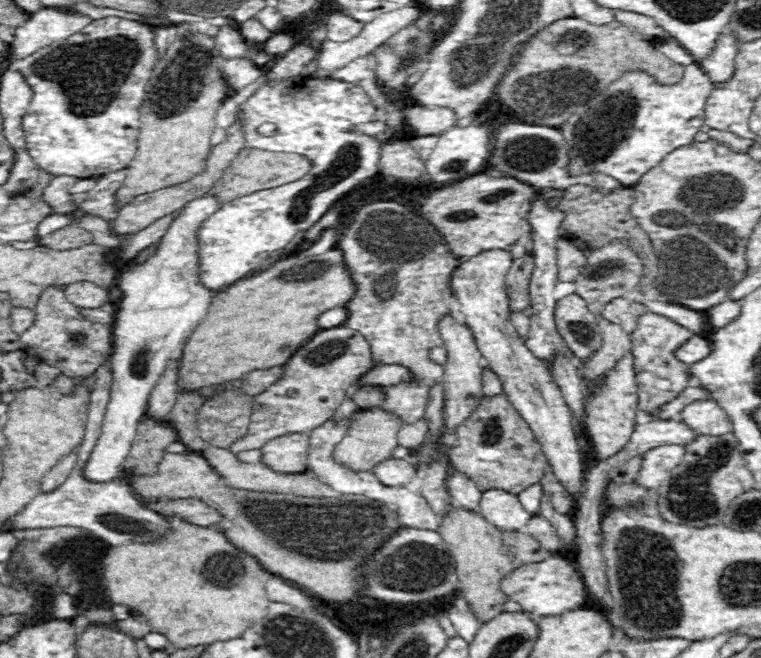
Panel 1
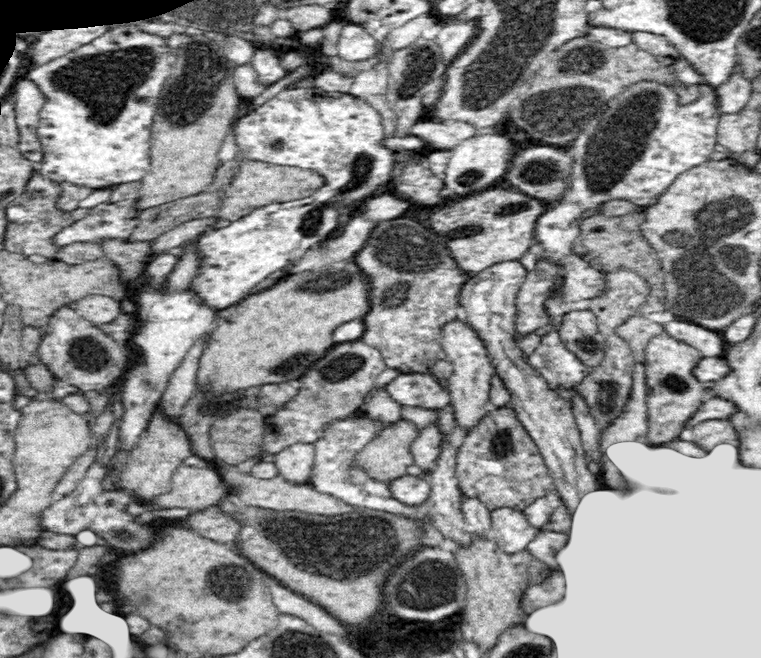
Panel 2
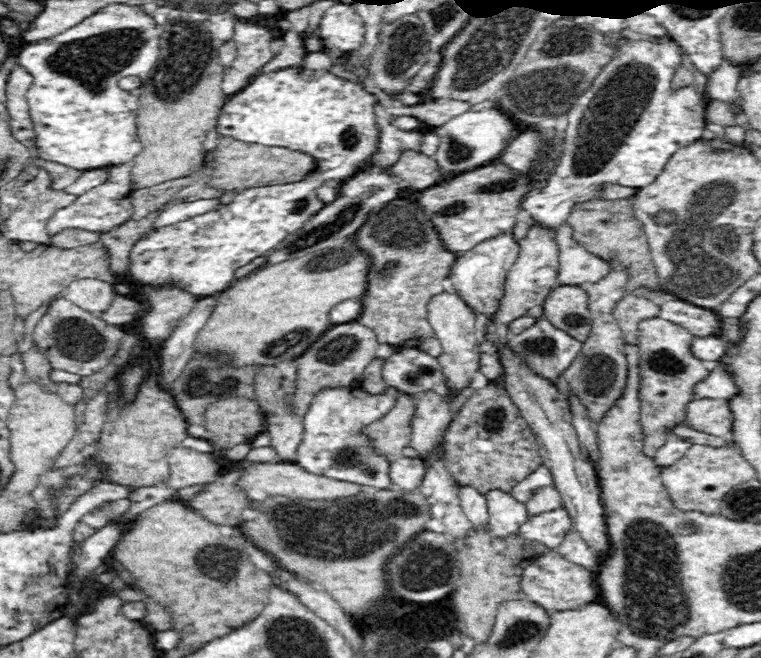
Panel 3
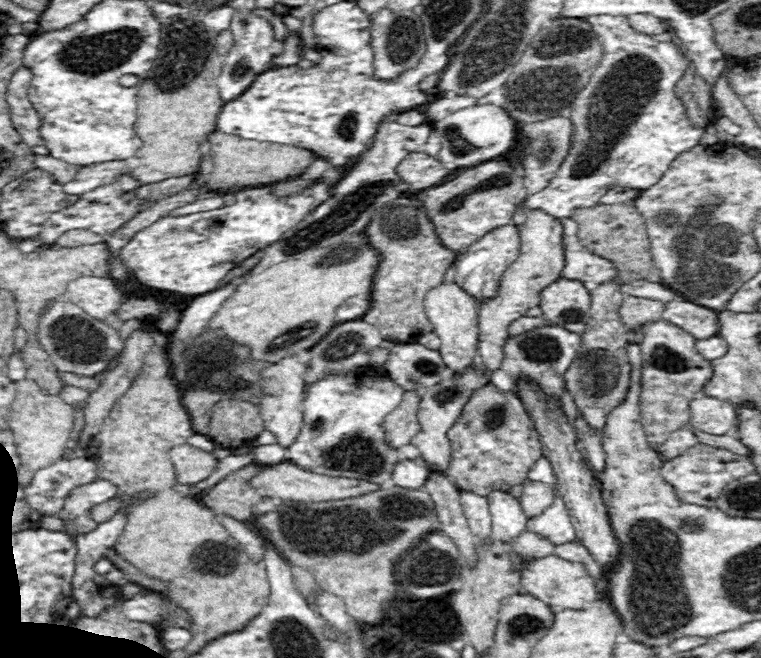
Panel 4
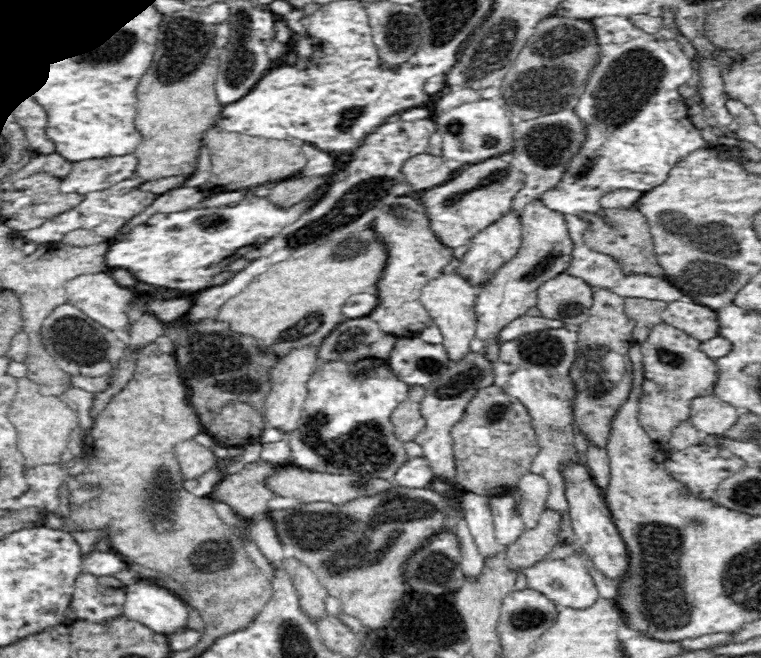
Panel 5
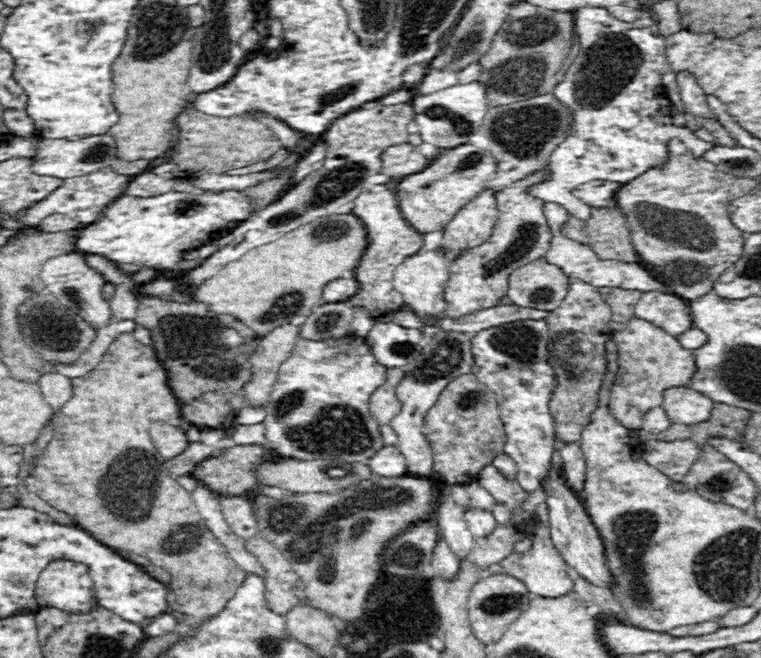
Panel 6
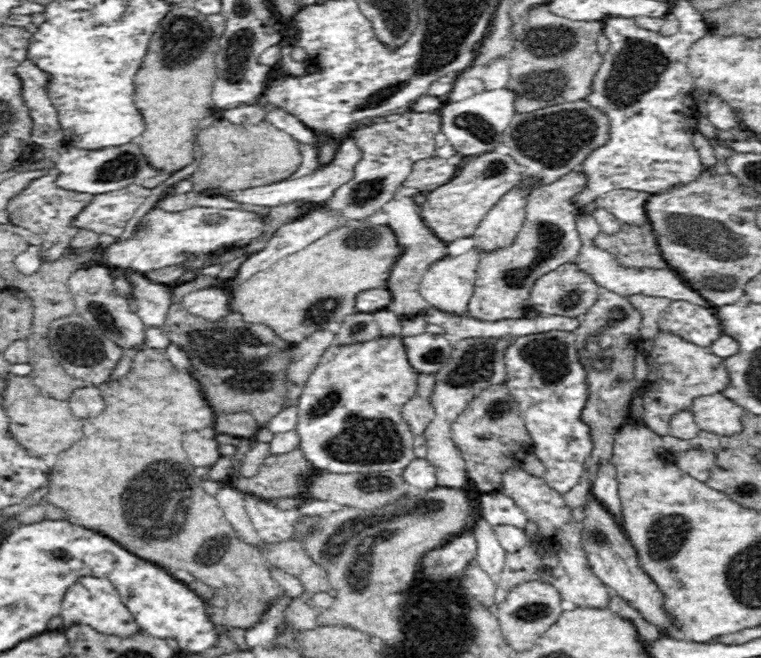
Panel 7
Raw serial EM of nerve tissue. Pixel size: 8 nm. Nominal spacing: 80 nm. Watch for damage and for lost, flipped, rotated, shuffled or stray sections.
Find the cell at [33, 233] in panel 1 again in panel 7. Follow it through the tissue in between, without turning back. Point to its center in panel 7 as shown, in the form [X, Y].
[43, 207]

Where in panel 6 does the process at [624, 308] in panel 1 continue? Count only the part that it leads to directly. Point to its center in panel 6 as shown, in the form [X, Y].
[622, 302]

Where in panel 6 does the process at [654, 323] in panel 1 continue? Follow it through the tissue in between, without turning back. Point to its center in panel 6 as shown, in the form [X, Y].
[650, 361]

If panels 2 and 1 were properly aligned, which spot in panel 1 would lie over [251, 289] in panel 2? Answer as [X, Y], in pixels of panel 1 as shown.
[241, 273]

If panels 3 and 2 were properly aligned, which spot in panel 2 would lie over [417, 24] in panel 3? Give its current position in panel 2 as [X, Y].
[429, 42]

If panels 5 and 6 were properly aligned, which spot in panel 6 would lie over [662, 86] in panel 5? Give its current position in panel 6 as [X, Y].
[637, 77]

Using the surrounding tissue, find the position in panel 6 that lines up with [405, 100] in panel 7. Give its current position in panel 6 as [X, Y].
[380, 88]

